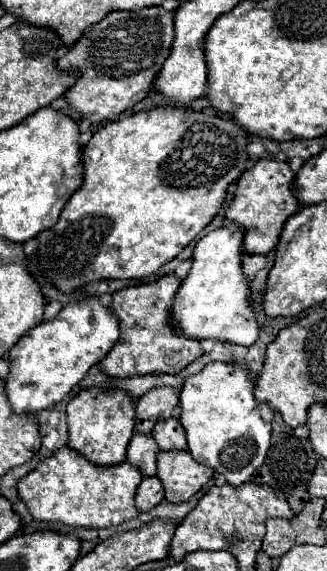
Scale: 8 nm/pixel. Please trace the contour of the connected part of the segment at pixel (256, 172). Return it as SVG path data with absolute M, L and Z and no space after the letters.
M258 160L250 170L242 172L242 176L236 180L236 192L226 208L226 220L244 228L246 254L268 254L276 246L288 216L292 216L300 208L298 200L290 190L292 180L294 172L290 170L288 162L276 160Z

